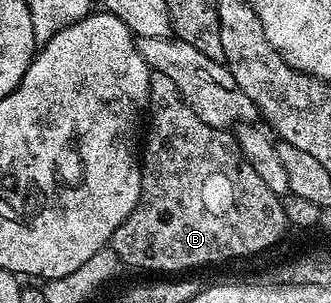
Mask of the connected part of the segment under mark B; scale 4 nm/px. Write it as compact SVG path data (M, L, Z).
M150 71L150 104L154 135L144 142L141 155L142 187L136 208L116 228L112 249L123 263L138 270L194 270L229 258L250 258L270 250L288 231L283 199L260 180L260 172L242 155L238 139L226 130L204 124L164 72Z

